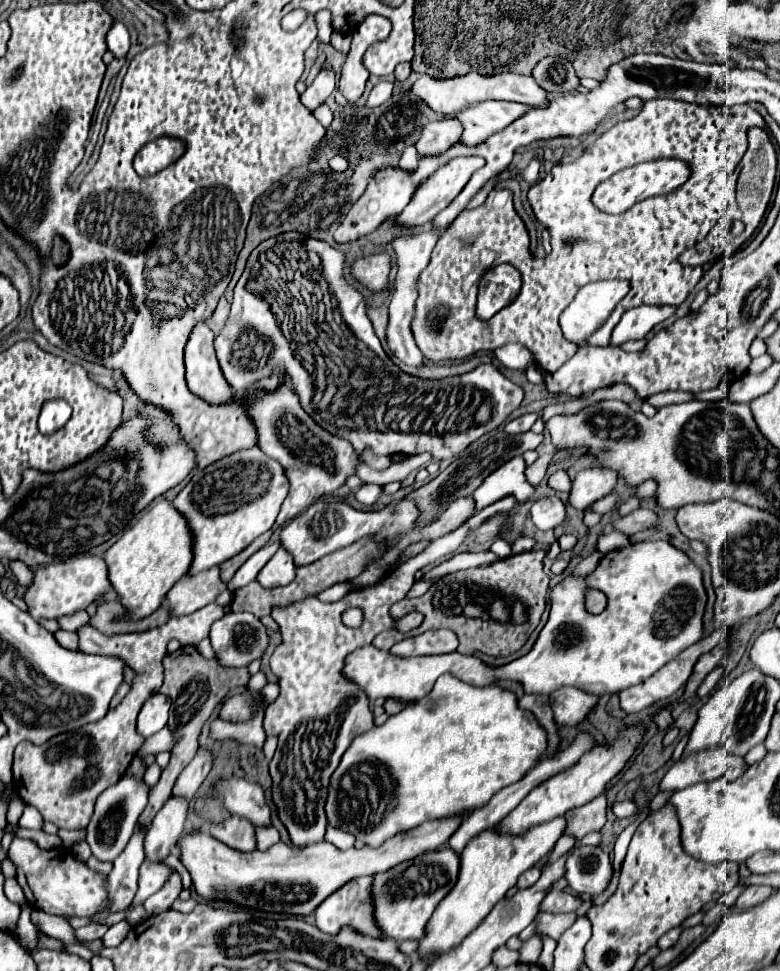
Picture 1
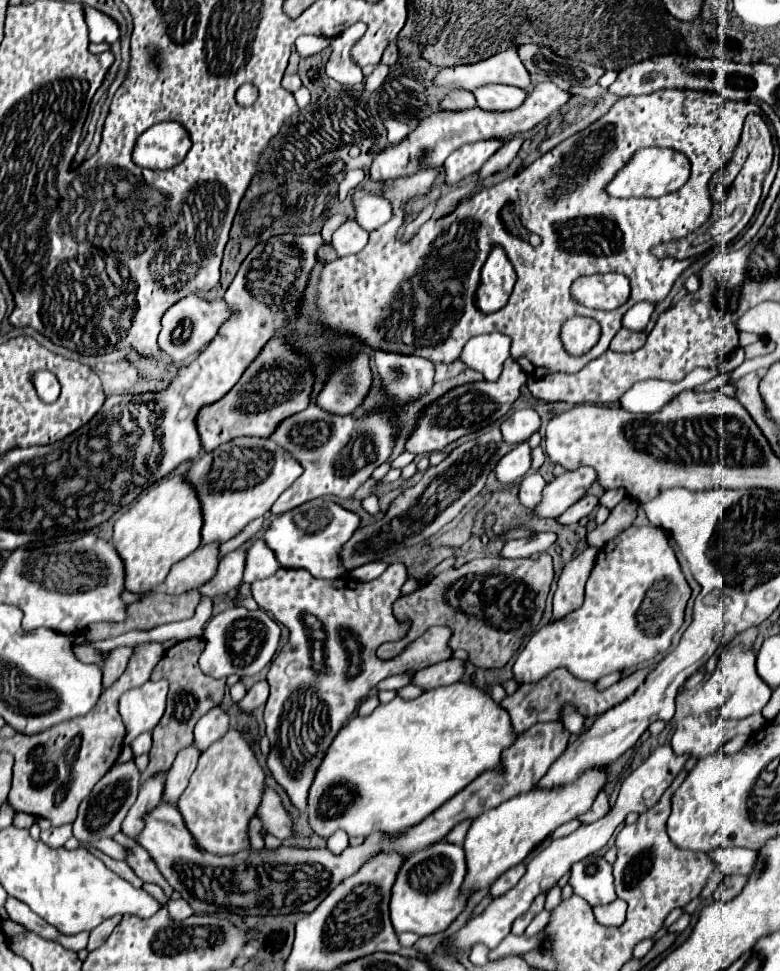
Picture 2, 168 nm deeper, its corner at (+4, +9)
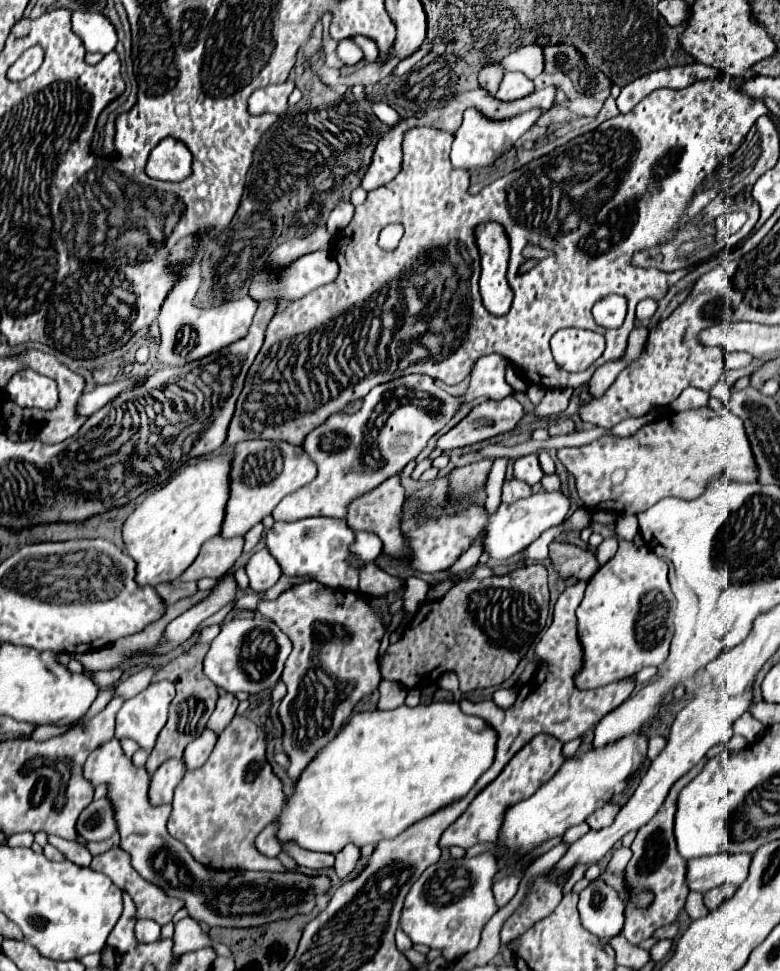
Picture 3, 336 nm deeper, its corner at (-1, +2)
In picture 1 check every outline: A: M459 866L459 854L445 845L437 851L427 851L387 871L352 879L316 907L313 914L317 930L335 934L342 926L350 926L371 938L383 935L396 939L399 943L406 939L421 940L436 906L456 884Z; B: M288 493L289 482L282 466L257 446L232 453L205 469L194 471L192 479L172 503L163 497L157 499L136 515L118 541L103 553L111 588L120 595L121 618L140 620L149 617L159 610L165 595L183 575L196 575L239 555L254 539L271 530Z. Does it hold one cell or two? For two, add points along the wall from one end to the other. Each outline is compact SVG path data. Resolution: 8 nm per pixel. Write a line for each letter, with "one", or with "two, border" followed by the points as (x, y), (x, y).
A: two, border (373, 876), (369, 887), (372, 914), (375, 925), (382, 934)
B: two, border (173, 502), (172, 505), (186, 521), (191, 537), (192, 558), (187, 573)

